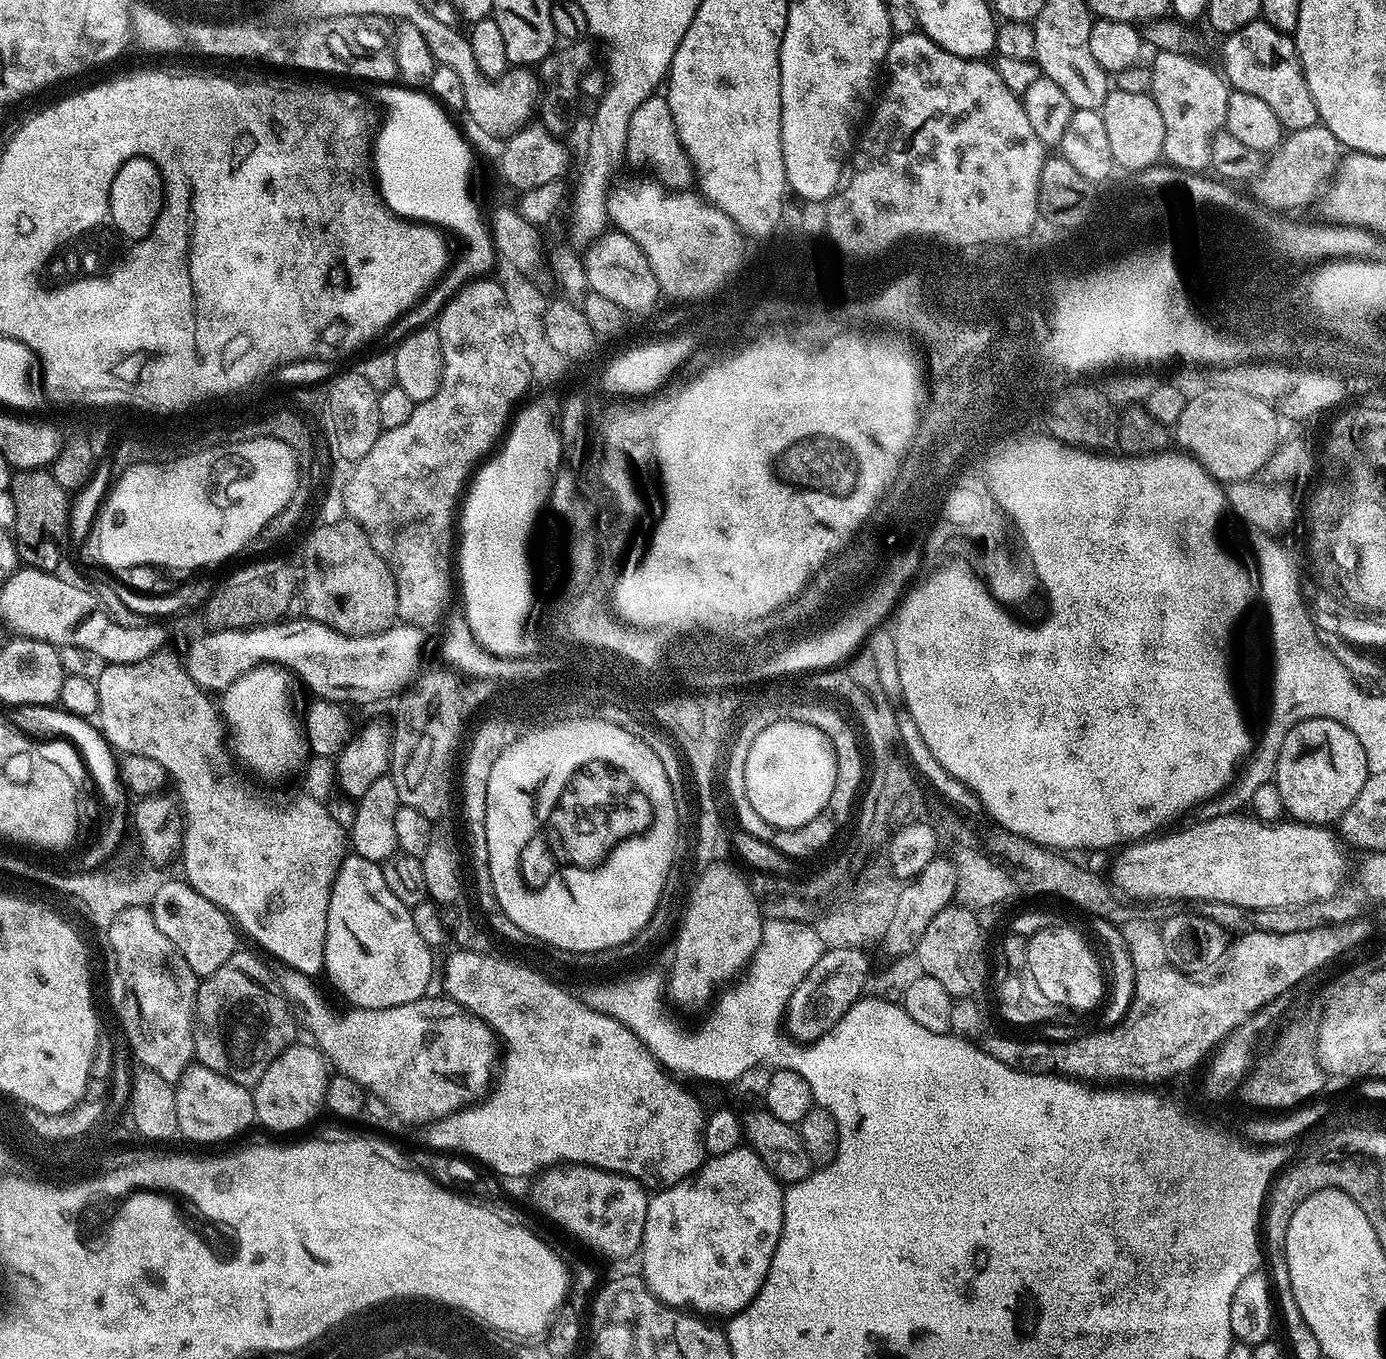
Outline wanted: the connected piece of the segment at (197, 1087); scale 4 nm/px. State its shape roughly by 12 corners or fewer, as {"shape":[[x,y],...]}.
{"shape":[[199,1062],[174,1081],[176,1131],[216,1144],[256,1120],[252,1092]]}

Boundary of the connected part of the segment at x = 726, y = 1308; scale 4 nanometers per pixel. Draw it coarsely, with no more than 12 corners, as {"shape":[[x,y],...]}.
{"shape":[[751,1148],[649,1199],[639,1275],[671,1309],[731,1317],[782,1228]]}

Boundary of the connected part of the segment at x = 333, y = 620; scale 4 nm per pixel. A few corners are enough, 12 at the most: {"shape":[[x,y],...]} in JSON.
{"shape":[[354,521],[308,544],[311,620],[344,636],[397,623],[388,564]]}

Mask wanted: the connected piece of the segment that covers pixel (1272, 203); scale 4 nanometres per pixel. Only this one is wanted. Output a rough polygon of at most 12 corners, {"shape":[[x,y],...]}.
{"shape":[[1325,124],[1288,132],[1250,195],[1288,214],[1318,196],[1342,146]]}

